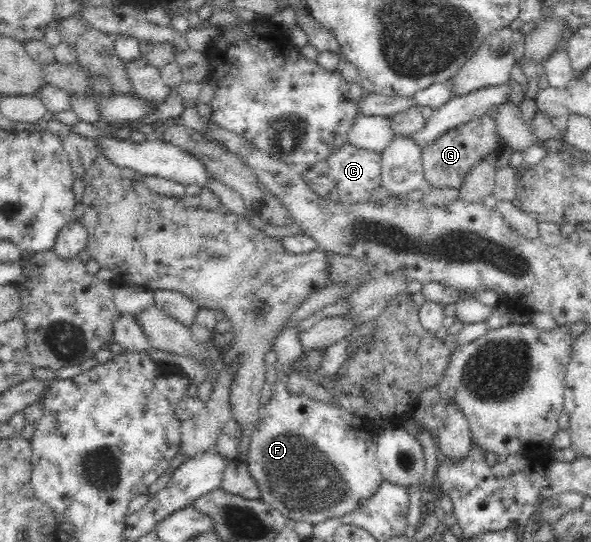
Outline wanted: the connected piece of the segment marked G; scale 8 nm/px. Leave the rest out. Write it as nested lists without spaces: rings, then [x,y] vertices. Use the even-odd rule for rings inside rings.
[[[487,114],[449,129],[421,149],[425,183],[457,189],[467,171],[477,163],[477,160],[489,152],[495,153],[501,147],[501,141],[495,120]]]

